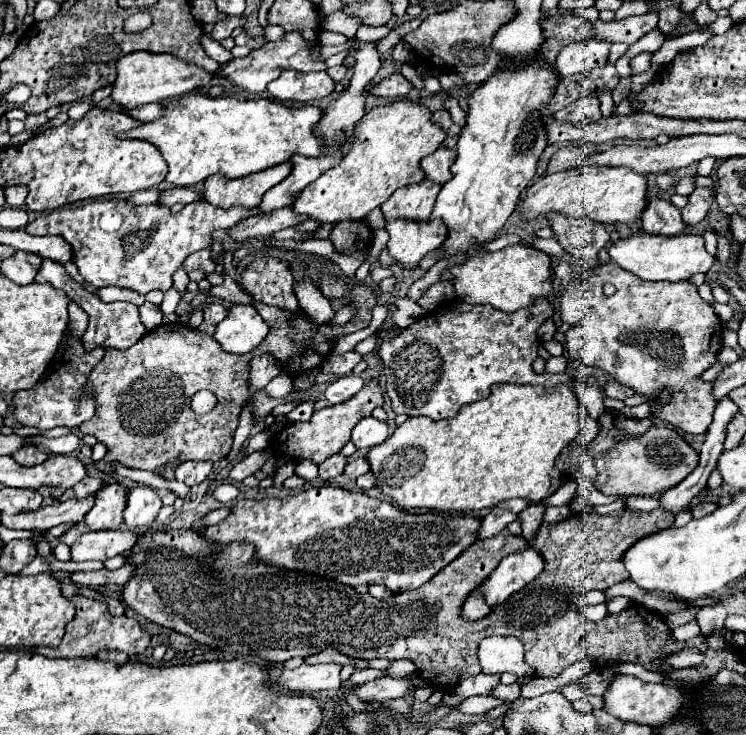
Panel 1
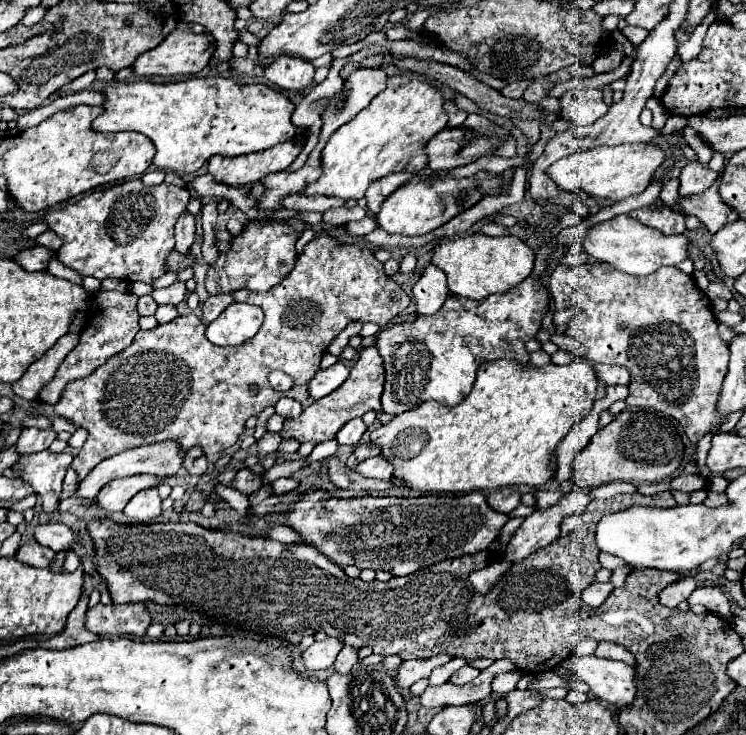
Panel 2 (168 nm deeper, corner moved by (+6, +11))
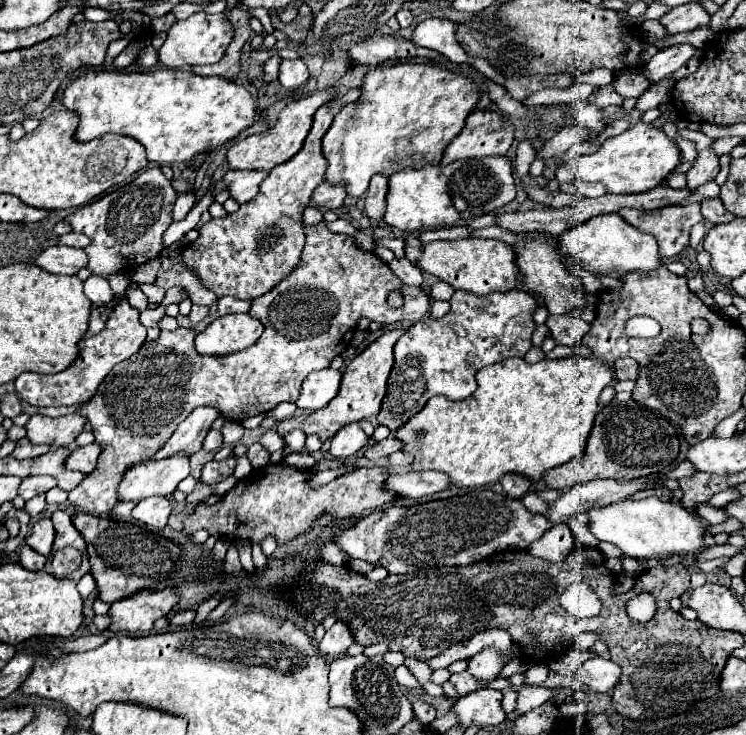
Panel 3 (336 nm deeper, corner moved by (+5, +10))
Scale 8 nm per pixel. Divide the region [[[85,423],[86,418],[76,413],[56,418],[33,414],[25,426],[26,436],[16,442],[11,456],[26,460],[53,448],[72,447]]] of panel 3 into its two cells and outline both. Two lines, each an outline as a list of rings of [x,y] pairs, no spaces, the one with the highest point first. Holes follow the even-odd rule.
[[[76,413],[56,418],[33,414],[26,423],[25,437],[31,445],[44,444],[52,449],[72,447],[85,423],[86,418]]]
[[[24,436],[24,438],[16,442],[14,450],[12,450],[11,456],[16,460],[26,460],[38,457],[44,453],[48,453],[50,450],[48,445],[31,445],[30,441]]]

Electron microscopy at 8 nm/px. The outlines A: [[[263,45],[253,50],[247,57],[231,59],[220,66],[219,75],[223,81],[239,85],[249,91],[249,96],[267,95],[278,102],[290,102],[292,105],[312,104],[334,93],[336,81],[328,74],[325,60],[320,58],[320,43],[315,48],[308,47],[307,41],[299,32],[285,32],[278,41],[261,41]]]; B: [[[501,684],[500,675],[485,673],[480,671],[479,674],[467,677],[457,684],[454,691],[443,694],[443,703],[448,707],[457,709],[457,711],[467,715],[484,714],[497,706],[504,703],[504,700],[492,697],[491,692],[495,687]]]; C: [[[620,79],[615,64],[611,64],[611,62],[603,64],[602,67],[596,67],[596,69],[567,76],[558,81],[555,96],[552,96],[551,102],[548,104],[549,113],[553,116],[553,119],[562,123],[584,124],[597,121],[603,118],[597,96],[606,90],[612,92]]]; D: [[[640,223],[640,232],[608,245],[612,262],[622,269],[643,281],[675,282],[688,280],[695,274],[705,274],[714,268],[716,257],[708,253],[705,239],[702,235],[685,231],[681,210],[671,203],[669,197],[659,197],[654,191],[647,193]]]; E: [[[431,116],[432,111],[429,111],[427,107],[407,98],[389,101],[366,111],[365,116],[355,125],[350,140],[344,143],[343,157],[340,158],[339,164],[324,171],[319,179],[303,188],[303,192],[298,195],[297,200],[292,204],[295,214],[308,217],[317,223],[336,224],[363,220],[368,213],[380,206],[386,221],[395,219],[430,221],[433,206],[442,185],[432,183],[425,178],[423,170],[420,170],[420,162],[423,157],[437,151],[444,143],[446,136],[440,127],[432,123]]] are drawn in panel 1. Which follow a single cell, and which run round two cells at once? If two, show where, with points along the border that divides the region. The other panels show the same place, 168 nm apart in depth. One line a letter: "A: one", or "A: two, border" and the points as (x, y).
A: two, border (327, 70), (301, 71), (290, 68), (284, 69), (266, 87), (266, 92)
B: two, border (490, 696), (471, 695), (460, 701), (454, 708)
C: two, border (596, 96), (594, 94), (586, 94), (551, 114)
D: two, border (641, 231), (668, 236), (685, 231)
E: two, border (425, 179), (397, 188), (380, 206)

